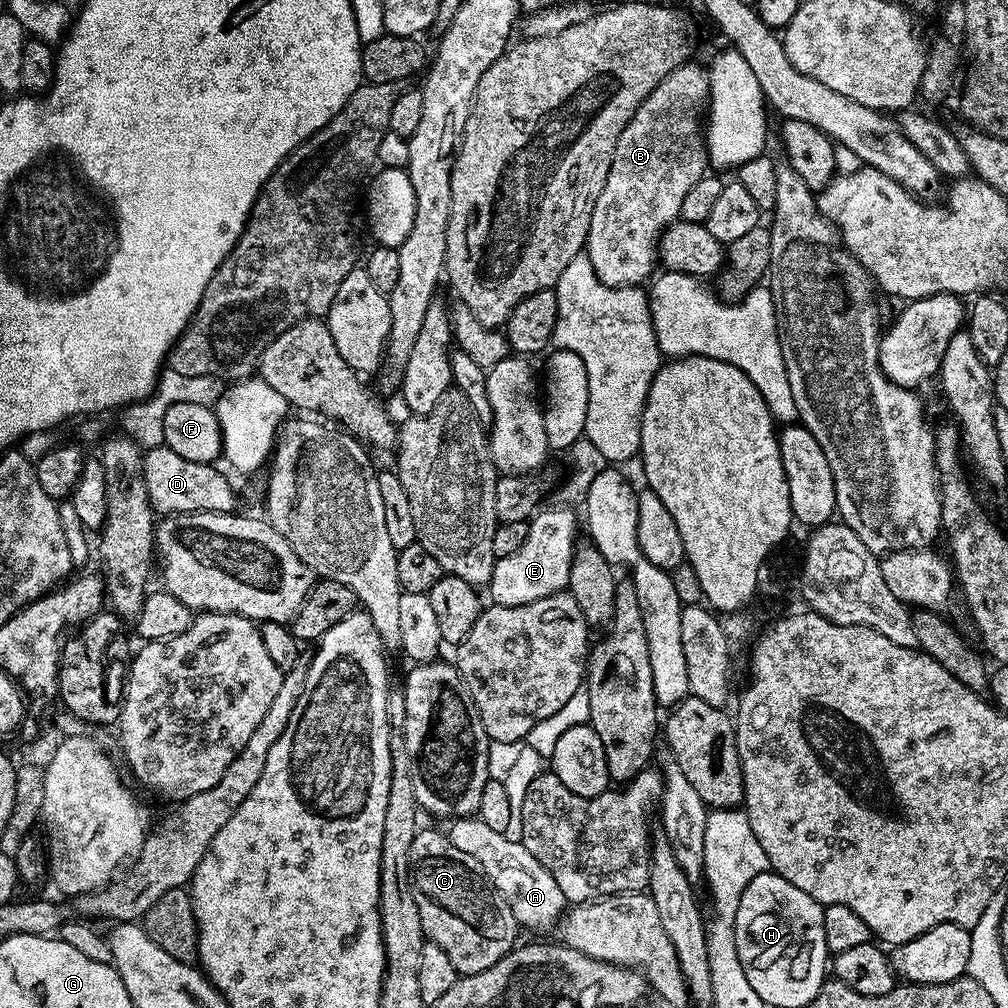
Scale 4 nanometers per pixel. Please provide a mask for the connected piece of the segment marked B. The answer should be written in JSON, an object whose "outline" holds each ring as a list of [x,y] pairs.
{"outline":[[[695,62],[680,64],[669,76],[662,78],[658,86],[654,86],[630,122],[626,122],[626,130],[622,130],[618,146],[614,146],[614,158],[610,162],[610,174],[606,174],[606,186],[602,186],[602,194],[598,194],[594,202],[594,214],[590,214],[586,245],[586,255],[594,266],[594,274],[598,274],[606,286],[640,286],[645,283],[644,279],[647,281],[653,275],[652,267],[658,264],[660,235],[678,219],[682,201],[693,188],[694,182],[698,182],[698,178],[709,171],[709,149],[702,131],[702,121],[708,110],[709,90],[707,67],[699,68]]]}

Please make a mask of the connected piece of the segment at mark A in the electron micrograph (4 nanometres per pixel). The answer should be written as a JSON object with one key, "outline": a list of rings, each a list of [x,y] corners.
{"outline":[[[456,818],[449,824],[452,825],[446,828],[448,840],[454,842],[458,850],[466,850],[466,854],[482,862],[482,870],[489,884],[496,888],[510,906],[517,925],[544,928],[561,919],[566,908],[562,890],[558,890],[558,882],[554,882],[550,870],[546,870],[546,866],[542,866],[542,862],[538,862],[530,850],[526,850],[524,843],[510,842],[503,832],[490,830],[490,826],[486,826],[486,822],[479,818]]]}

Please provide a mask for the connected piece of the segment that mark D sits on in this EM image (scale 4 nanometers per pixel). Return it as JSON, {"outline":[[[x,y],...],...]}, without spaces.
{"outline":[[[166,446],[150,448],[143,453],[144,486],[153,509],[160,514],[178,512],[227,512],[235,513],[236,492],[232,484],[216,469],[215,463],[190,462],[182,454],[174,454]]]}

